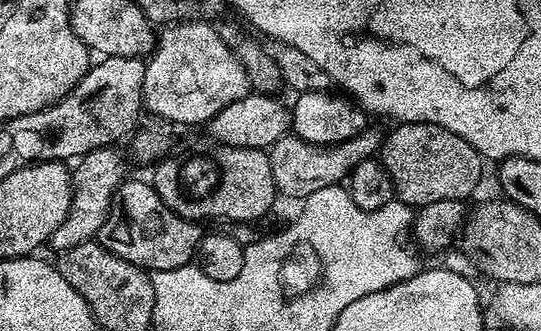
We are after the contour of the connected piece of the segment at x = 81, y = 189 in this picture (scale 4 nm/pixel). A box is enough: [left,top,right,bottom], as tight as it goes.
[49,146,125,253]

